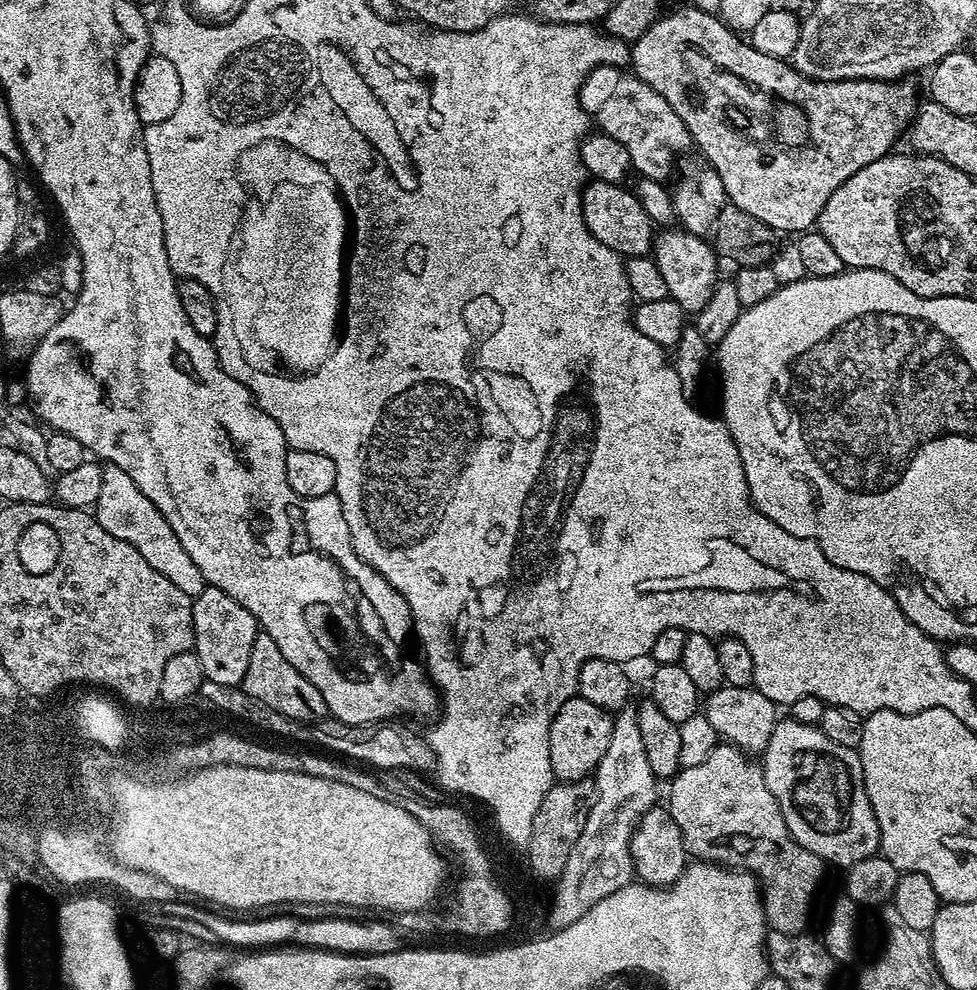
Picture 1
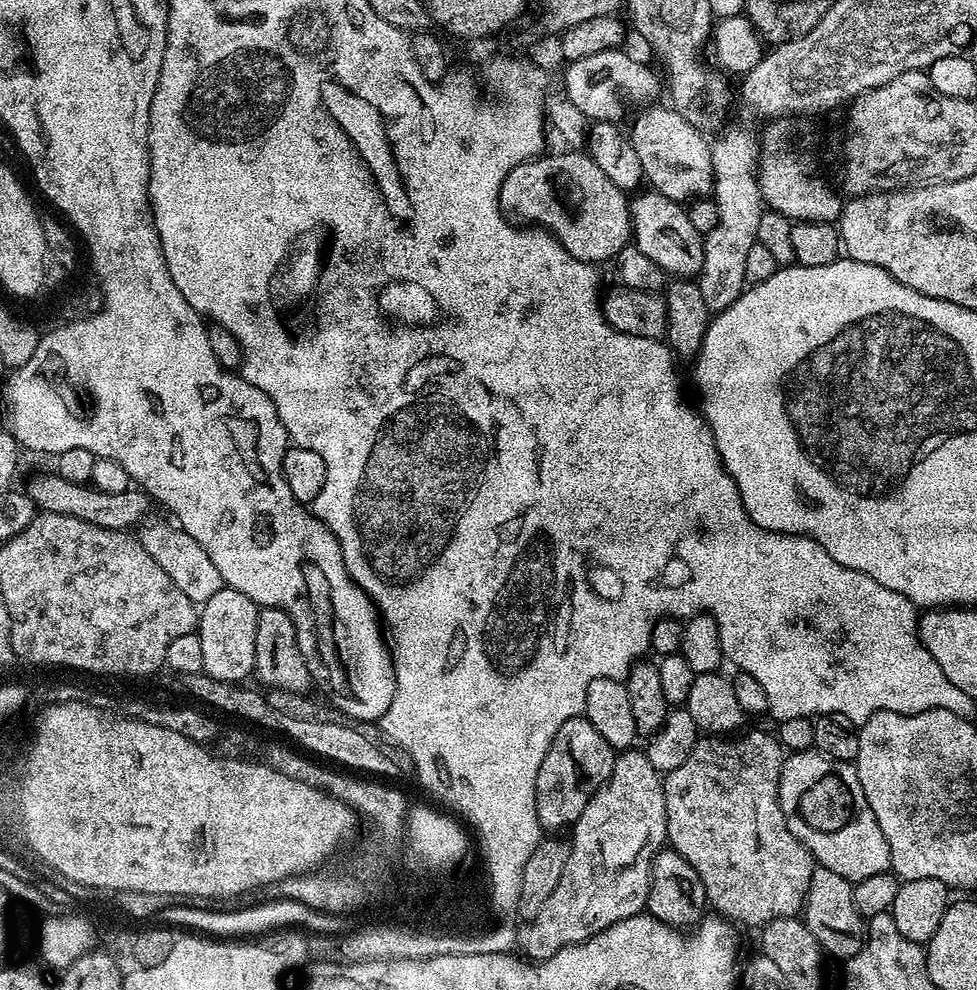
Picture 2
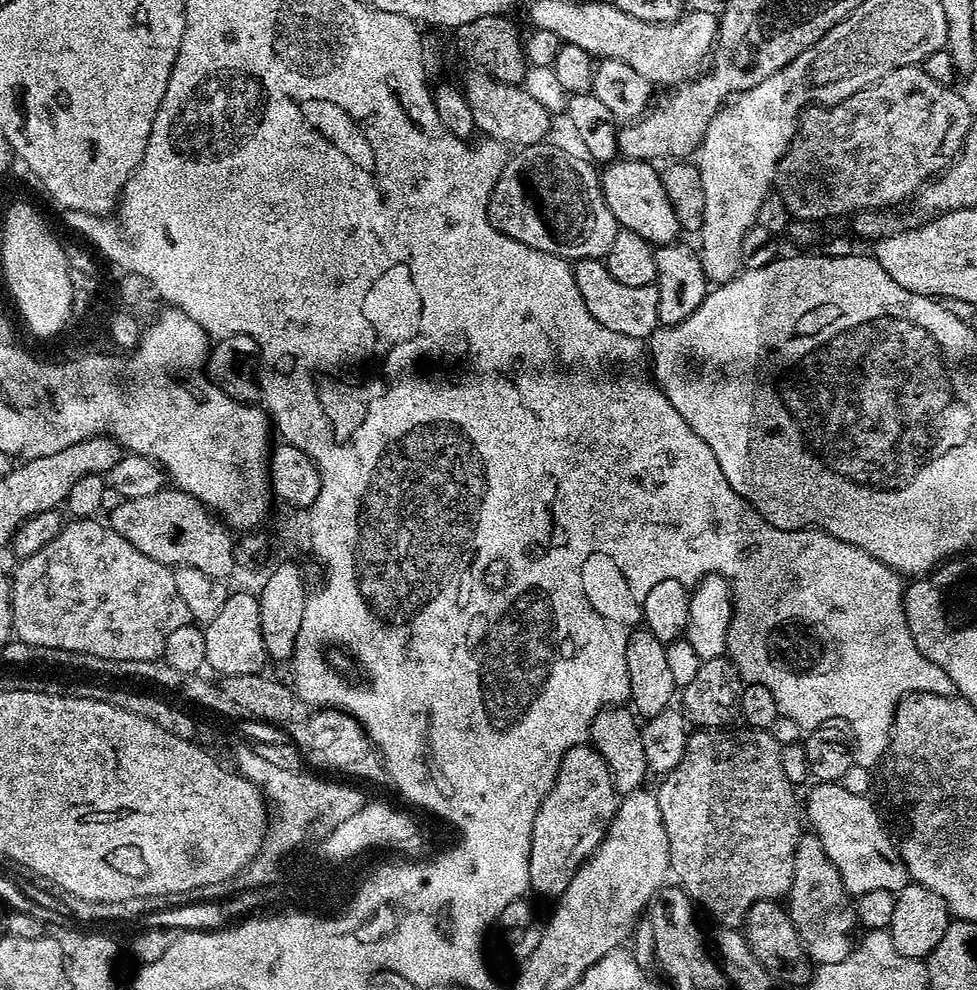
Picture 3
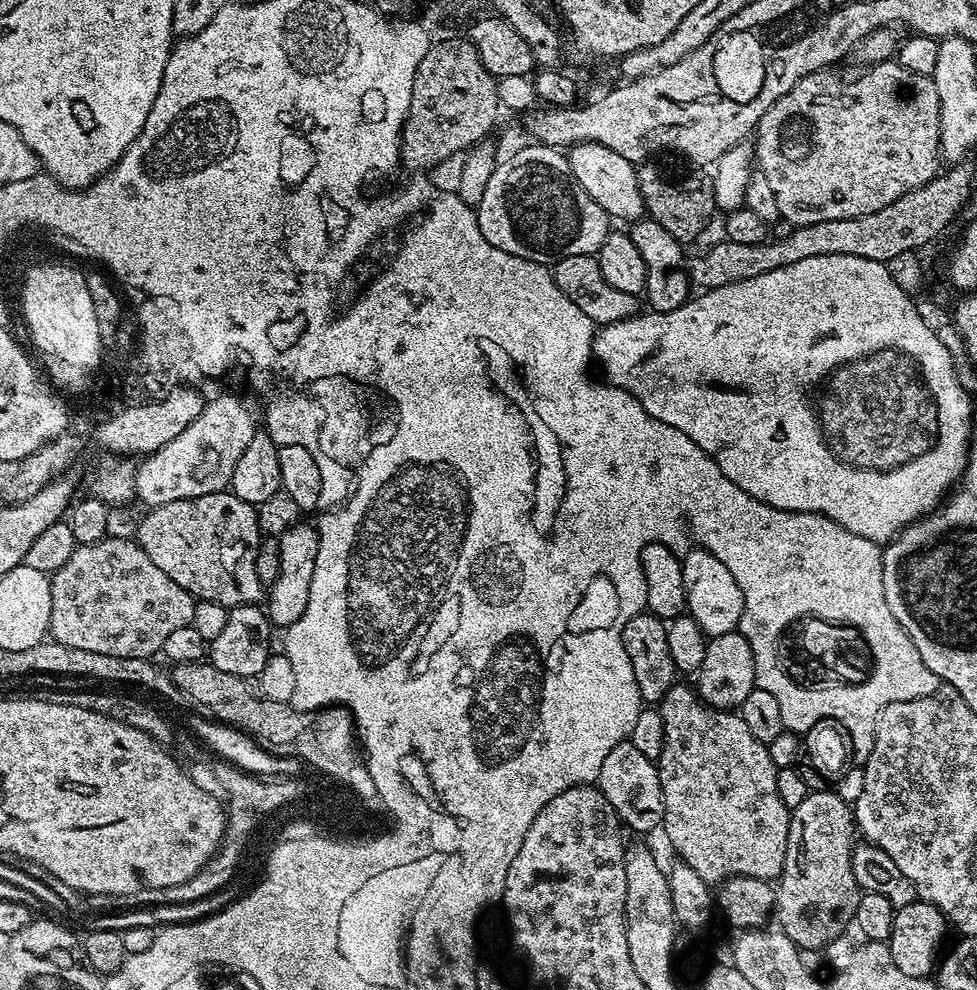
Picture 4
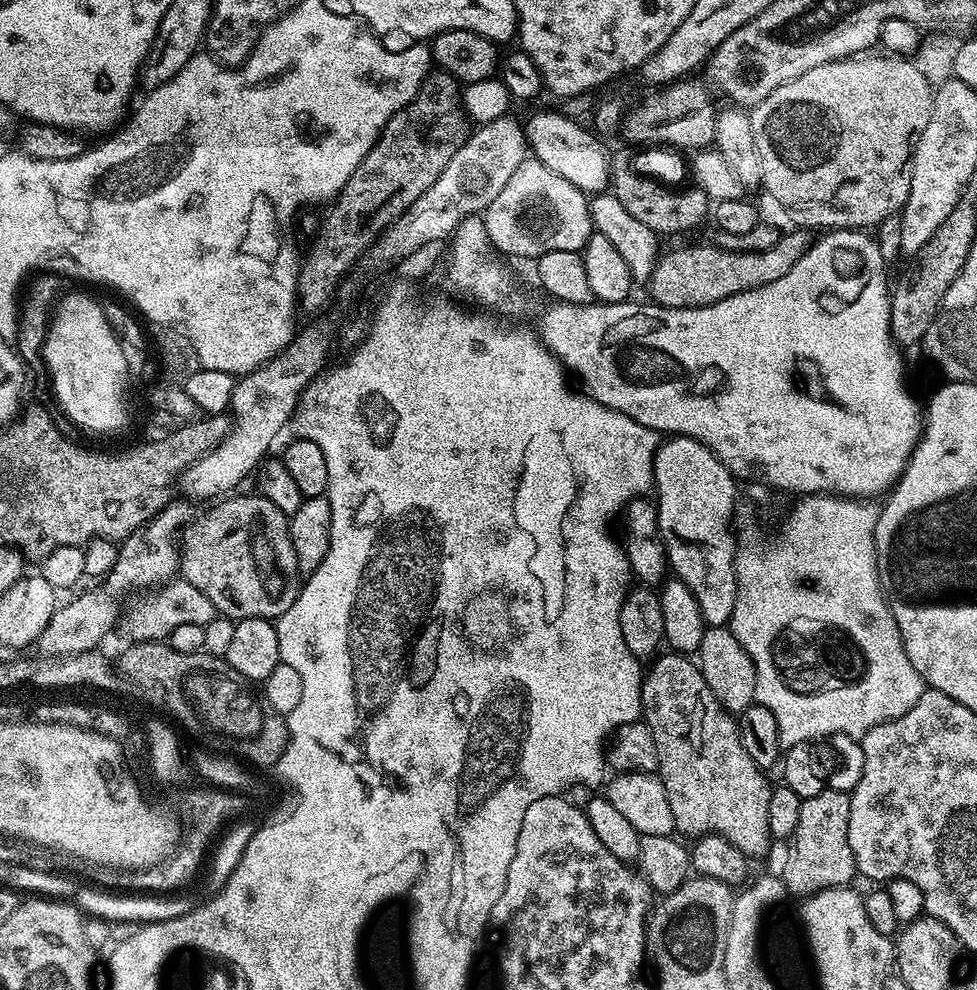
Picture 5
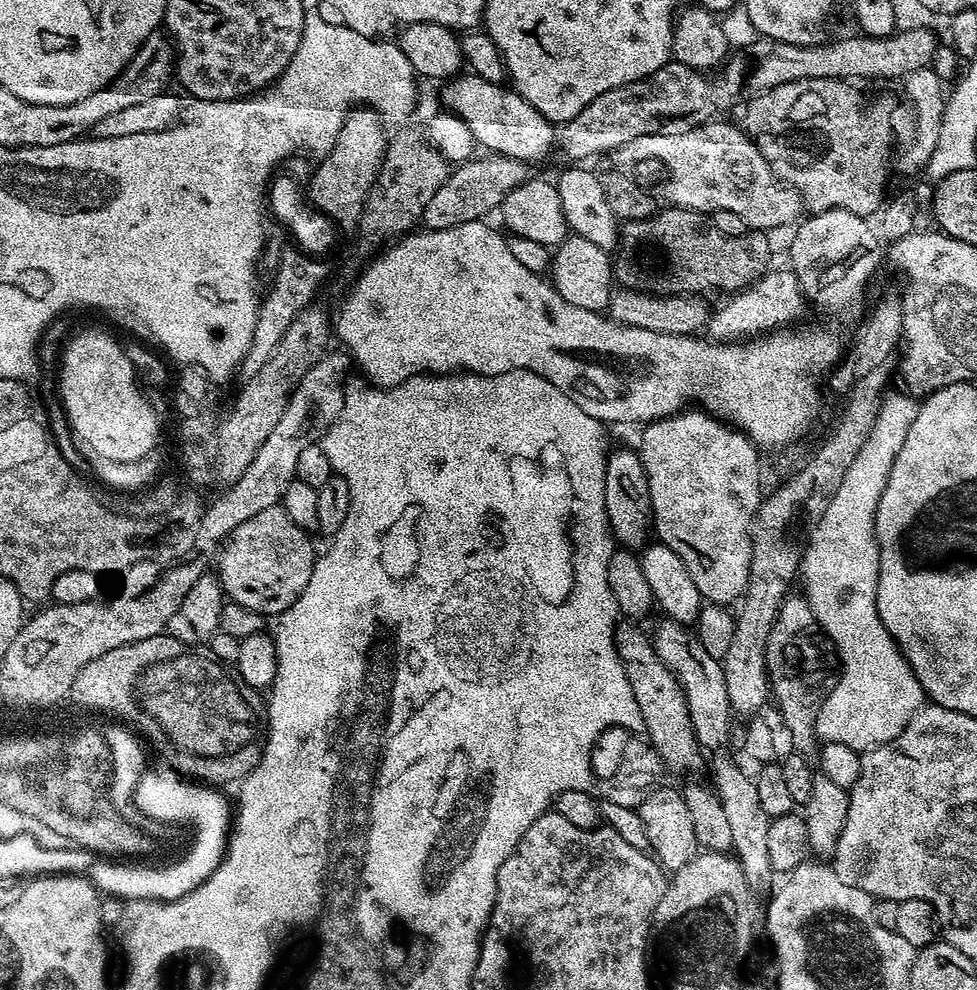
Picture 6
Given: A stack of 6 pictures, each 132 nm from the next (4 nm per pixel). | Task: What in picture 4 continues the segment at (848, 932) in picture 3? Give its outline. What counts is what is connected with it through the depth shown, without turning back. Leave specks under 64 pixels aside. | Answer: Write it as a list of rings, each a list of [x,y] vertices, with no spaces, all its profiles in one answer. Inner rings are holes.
[[[812,790],[790,812],[790,838],[786,846],[784,870],[778,877],[775,919],[780,919],[779,931],[785,932],[797,948],[805,953],[824,948],[836,940],[855,921],[861,889],[854,878],[852,849],[858,840],[854,808],[836,793],[836,790]]]

